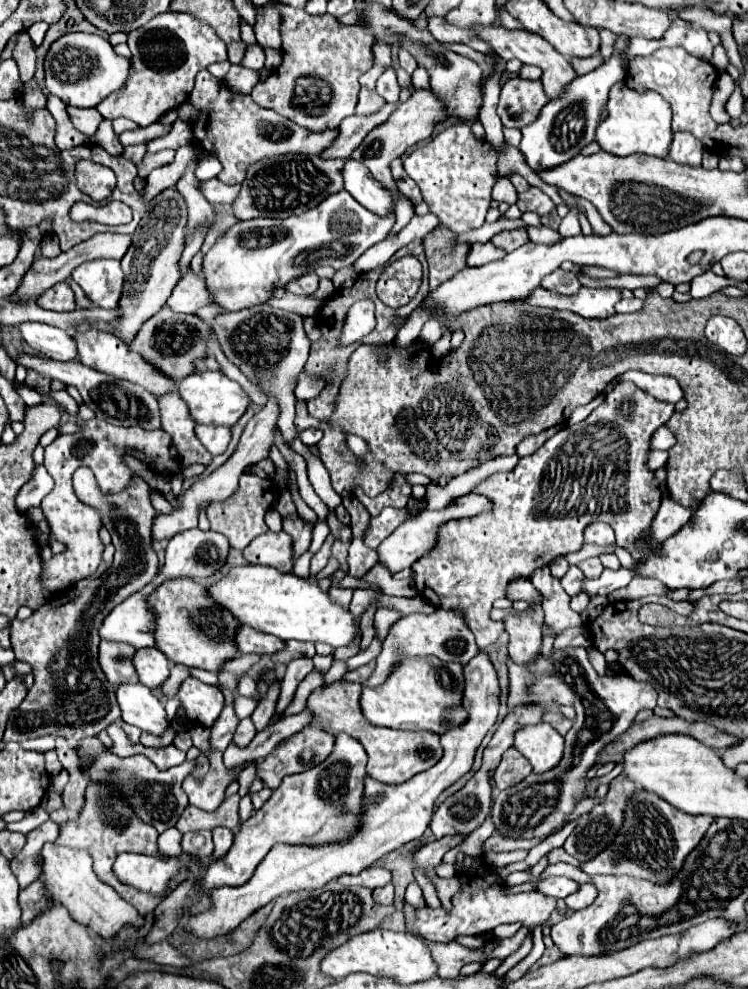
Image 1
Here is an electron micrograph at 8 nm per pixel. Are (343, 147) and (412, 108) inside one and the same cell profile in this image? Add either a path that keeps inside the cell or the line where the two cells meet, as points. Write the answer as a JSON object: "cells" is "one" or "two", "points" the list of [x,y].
{"cells":"two","points":[[358,149],[363,139],[375,127],[387,122],[391,113],[398,107],[398,104]]}

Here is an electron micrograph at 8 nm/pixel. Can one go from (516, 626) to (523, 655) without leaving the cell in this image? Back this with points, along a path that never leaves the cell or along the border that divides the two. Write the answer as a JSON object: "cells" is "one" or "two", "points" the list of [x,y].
{"cells":"one","points":[[522,655]]}

